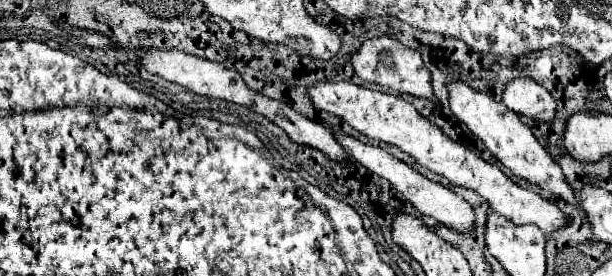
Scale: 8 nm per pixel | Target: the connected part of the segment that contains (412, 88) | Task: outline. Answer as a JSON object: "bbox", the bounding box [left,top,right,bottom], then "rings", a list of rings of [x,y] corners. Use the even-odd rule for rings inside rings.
{"bbox":[351,37,437,103],"rings":[[[391,37],[367,39],[361,45],[361,49],[351,57],[351,63],[353,63],[355,73],[365,81],[371,81],[371,83],[377,83],[381,87],[389,87],[393,91],[409,93],[413,97],[421,97],[421,99],[429,99],[429,101],[437,103],[437,97],[435,97],[433,87],[431,87],[431,73],[423,65],[421,55],[417,51],[405,47],[397,39],[391,39]]]}

